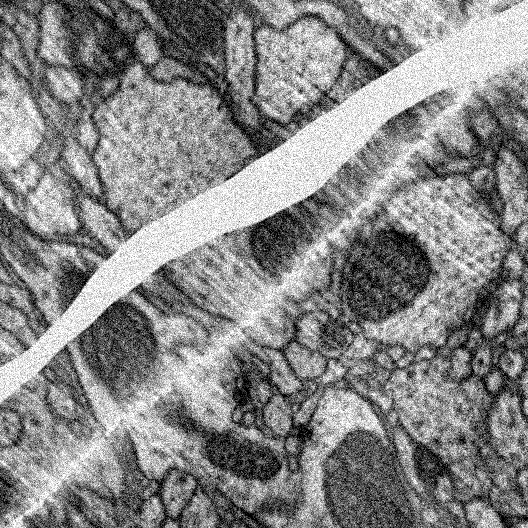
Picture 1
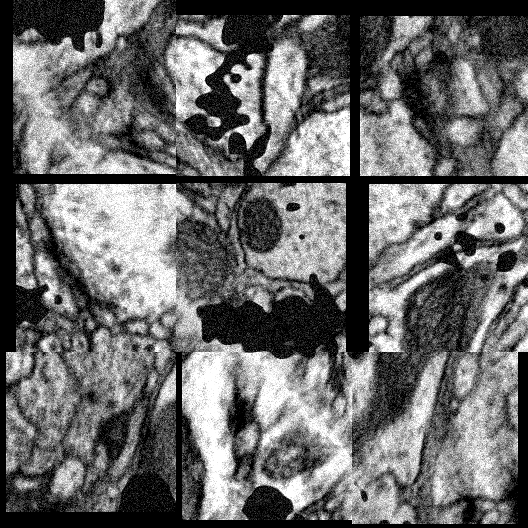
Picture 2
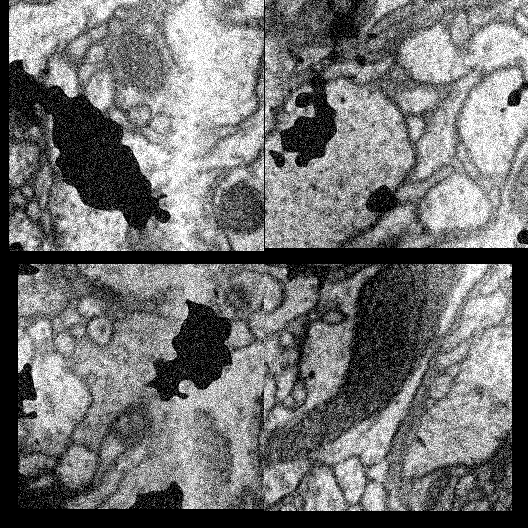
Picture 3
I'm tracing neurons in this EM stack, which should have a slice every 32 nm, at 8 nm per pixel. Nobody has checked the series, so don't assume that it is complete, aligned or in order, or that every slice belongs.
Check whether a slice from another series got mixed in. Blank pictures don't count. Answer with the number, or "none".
none

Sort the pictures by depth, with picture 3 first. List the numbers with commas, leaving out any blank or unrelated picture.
3, 2, 1

